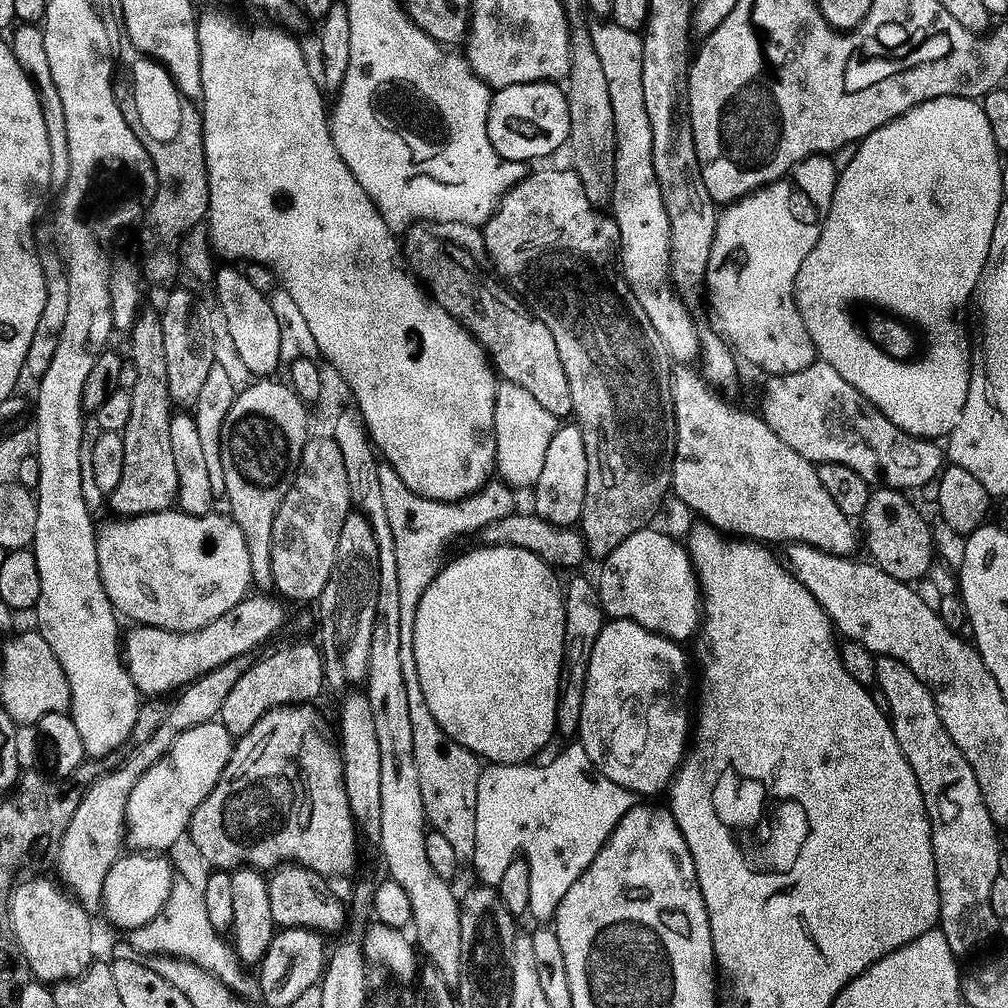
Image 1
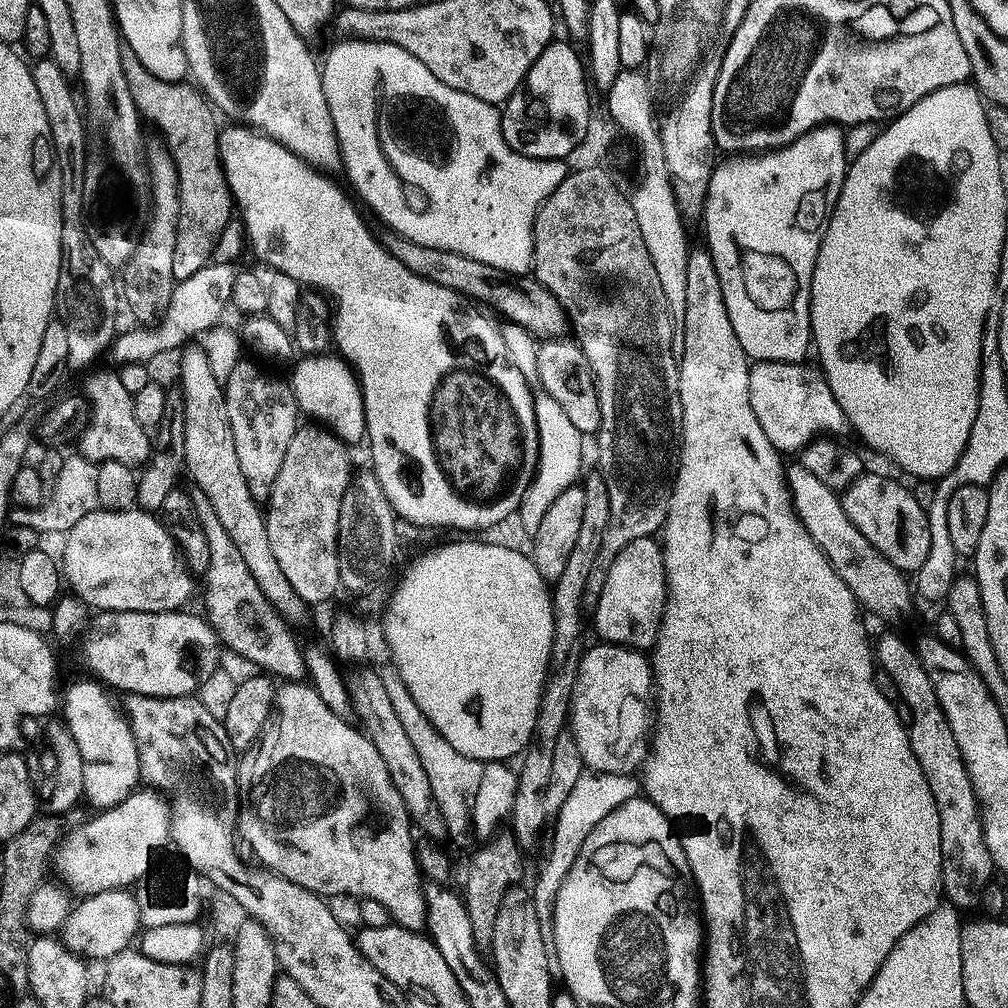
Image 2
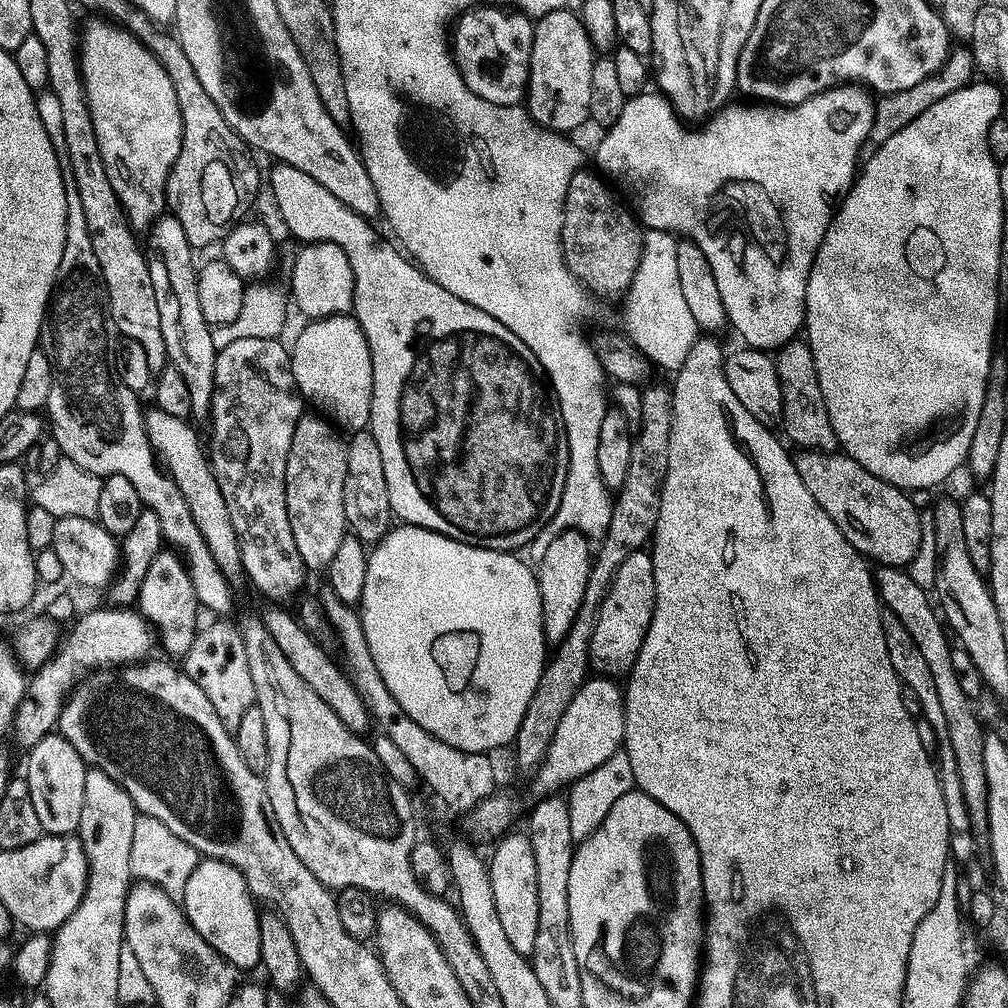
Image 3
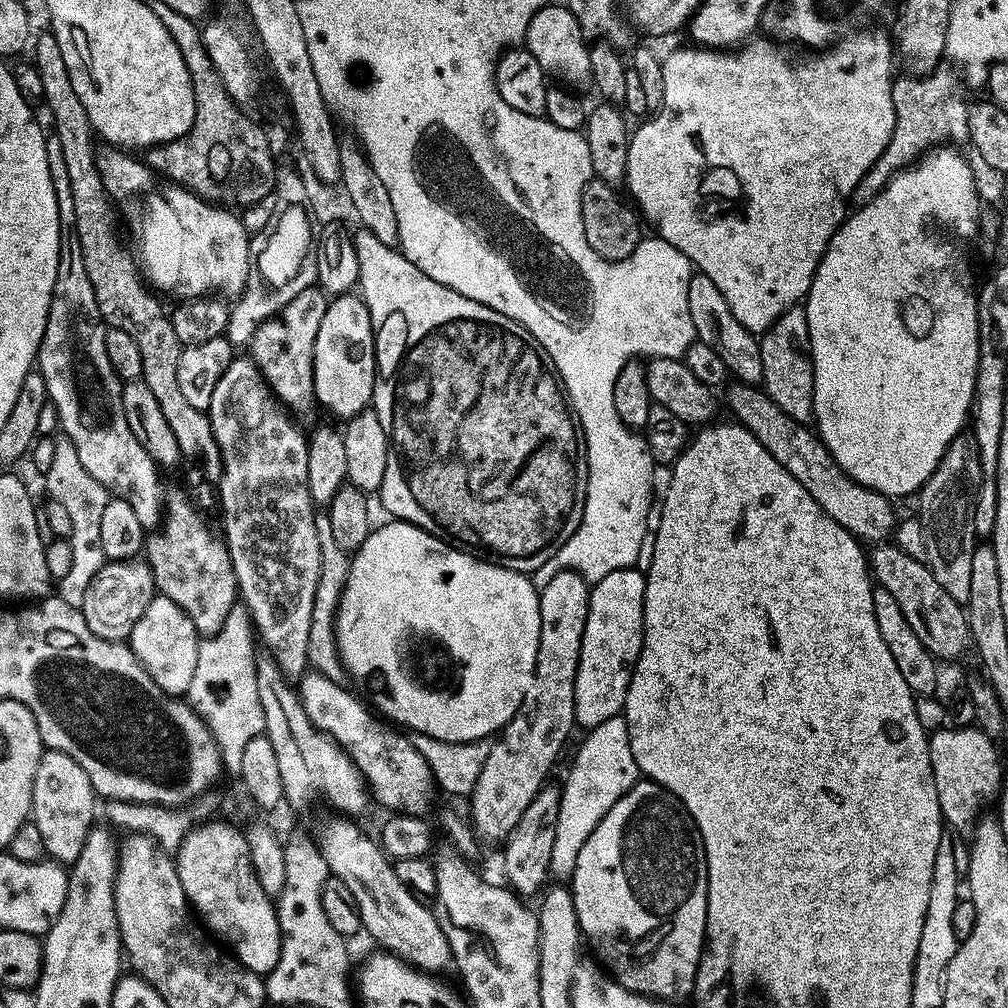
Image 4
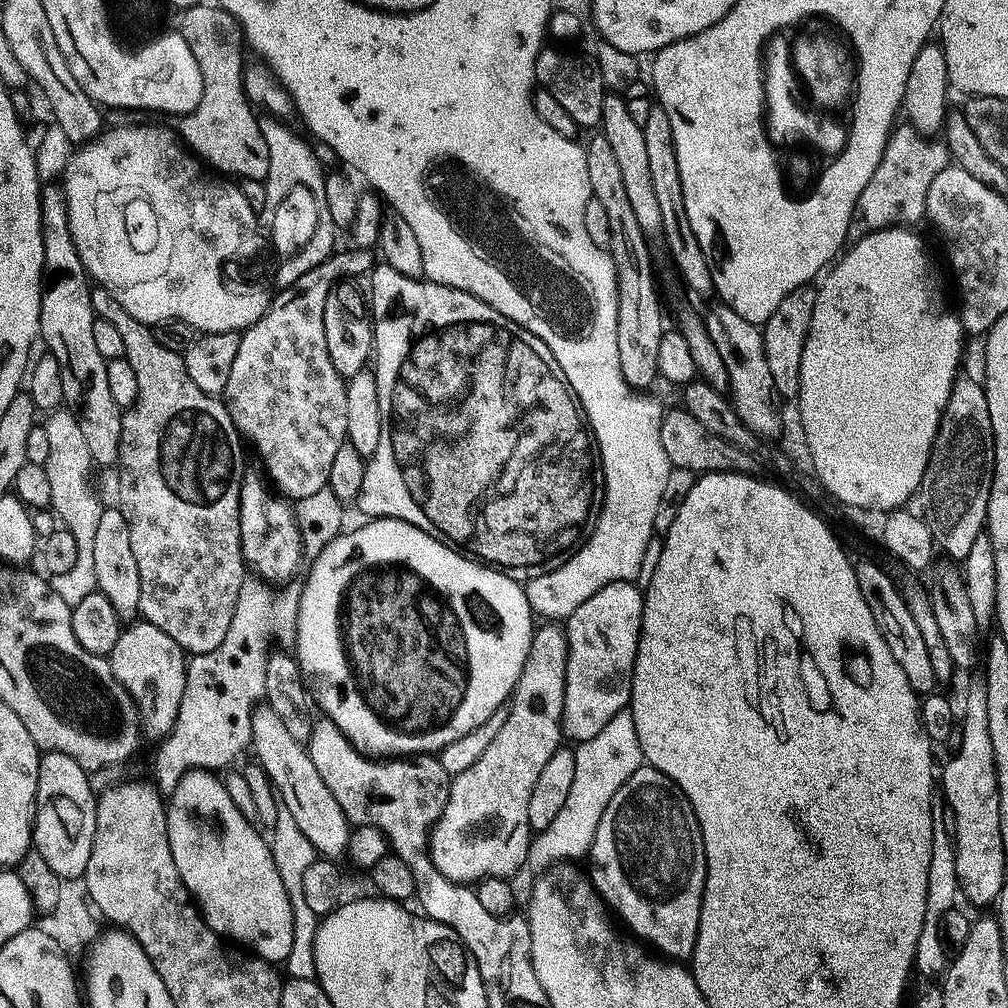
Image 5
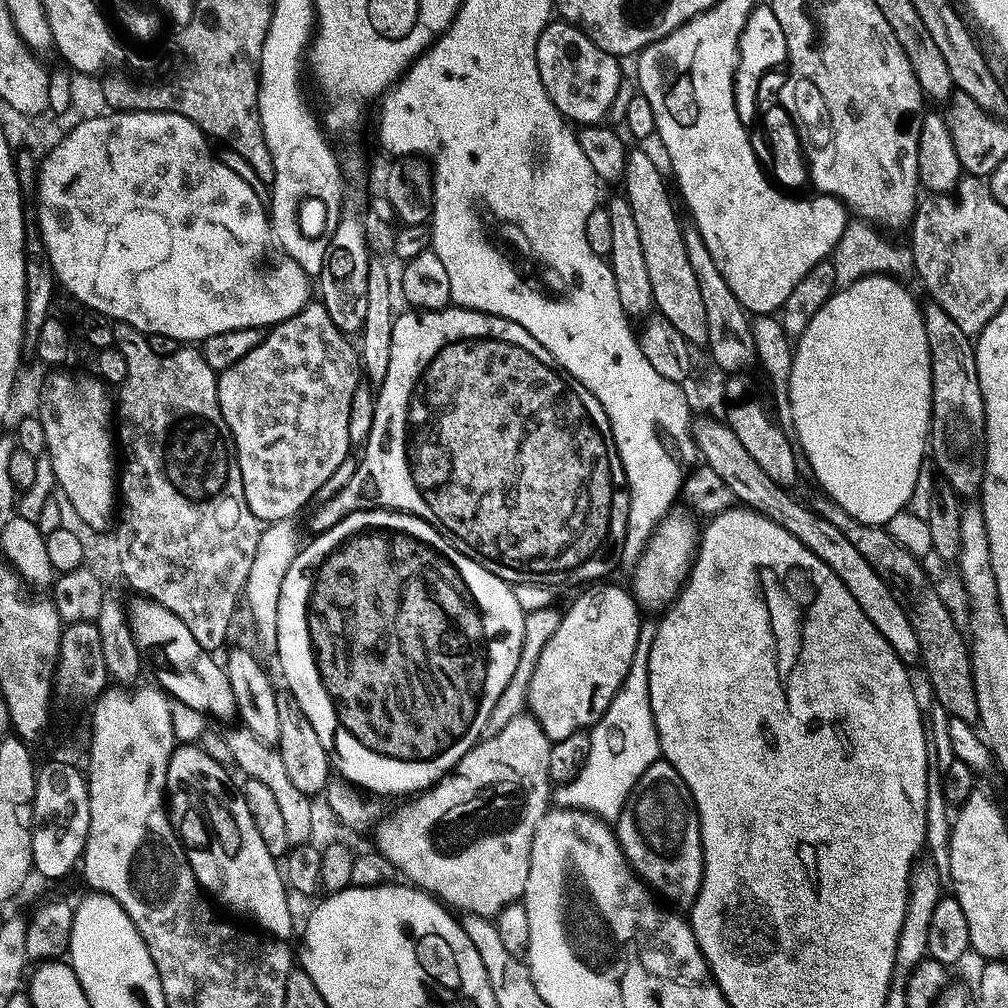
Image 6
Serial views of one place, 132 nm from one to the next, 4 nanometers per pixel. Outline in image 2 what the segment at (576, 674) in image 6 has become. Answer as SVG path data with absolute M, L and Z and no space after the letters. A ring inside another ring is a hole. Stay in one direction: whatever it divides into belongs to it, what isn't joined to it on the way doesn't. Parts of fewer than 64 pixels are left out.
M655 539L630 542L618 554L614 566L610 566L610 574L606 578L606 590L596 609L596 632L605 644L617 644L623 648L637 650L655 649L660 641L660 631L664 625L664 612L668 608L668 575L664 565L664 549Z

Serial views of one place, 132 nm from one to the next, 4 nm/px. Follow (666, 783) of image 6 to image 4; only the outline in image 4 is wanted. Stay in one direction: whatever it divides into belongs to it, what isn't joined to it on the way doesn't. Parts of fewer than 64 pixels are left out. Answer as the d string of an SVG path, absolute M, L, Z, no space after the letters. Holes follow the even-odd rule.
M651 782L635 784L630 794L626 794L626 798L622 798L622 802L618 802L618 806L614 806L614 810L606 814L606 818L602 818L602 826L598 826L598 830L590 834L590 842L582 846L582 854L578 854L578 866L571 878L570 887L583 939L587 947L589 944L596 951L595 959L603 965L607 975L611 976L617 984L634 994L661 1002L684 1000L687 996L689 999L695 993L700 960L704 956L704 942L708 938L708 863L702 834L696 828L694 818L687 812L678 797L670 794L661 784Z

